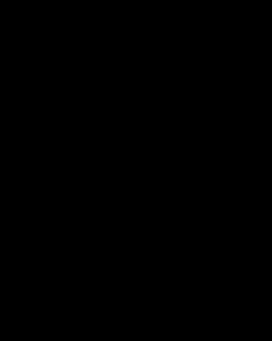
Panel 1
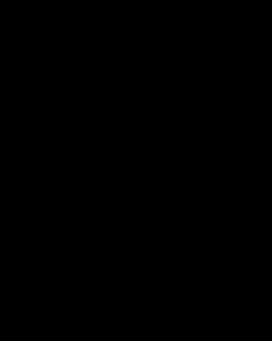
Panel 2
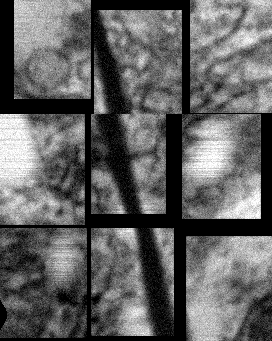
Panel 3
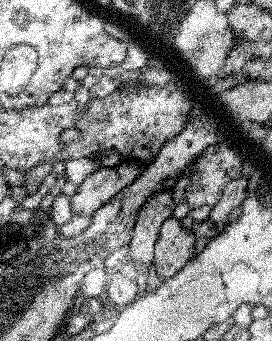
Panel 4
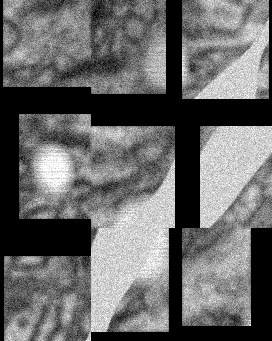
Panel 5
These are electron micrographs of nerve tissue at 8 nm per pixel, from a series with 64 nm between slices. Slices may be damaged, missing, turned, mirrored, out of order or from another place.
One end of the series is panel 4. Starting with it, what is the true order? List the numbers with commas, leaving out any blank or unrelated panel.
4, 5, 3

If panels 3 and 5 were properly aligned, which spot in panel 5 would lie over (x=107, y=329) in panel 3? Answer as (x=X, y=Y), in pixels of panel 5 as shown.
(x=71, y=340)

